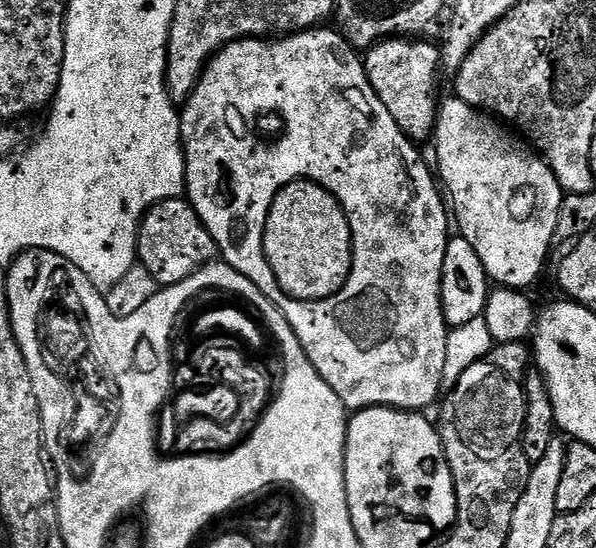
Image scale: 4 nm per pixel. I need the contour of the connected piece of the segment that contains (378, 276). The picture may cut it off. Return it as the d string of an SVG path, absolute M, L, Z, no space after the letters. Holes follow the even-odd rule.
M311 29L309 31L296 31L281 37L255 37L253 39L237 39L211 57L202 71L194 92L185 100L180 111L182 120L182 148L186 154L186 194L185 198L194 206L194 212L208 229L214 239L214 246L220 252L221 258L228 265L232 265L264 297L268 297L284 313L288 325L296 333L308 361L320 373L322 380L329 385L340 397L340 401L351 412L362 411L365 407L397 407L402 411L425 412L439 402L443 390L442 374L444 373L444 357L446 356L446 337L448 324L442 312L442 266L446 244L452 238L452 219L448 214L447 204L444 202L443 192L436 182L433 170L426 168L424 160L418 156L419 148L396 125L392 113L384 109L384 101L372 89L366 76L365 62L360 58L359 52L346 42L337 30L322 31L326 29ZM296 179L306 179L319 183L334 195L339 205L343 207L348 225L351 227L351 271L343 281L338 292L322 300L296 300L288 295L281 282L277 281L268 257L262 248L262 237L265 231L265 219L268 217L269 207L273 203L279 190Z

